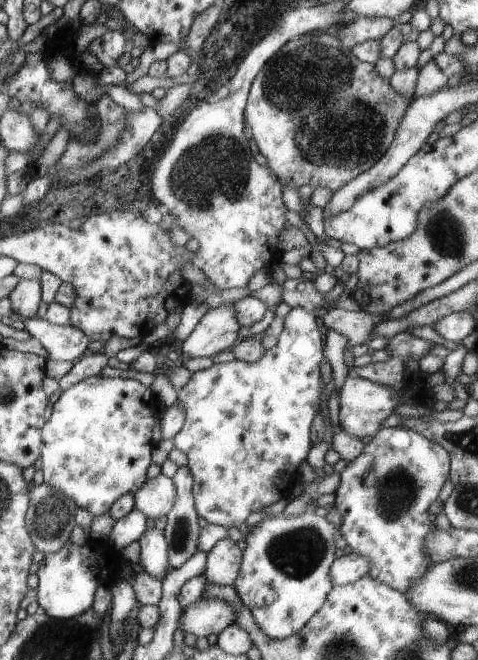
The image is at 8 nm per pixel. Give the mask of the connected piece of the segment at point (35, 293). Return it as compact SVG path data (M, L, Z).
M18 279L8 294L15 318L33 319L39 306L41 287L38 279Z

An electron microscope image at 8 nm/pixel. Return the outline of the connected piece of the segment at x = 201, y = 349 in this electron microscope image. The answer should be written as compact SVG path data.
M222 304L207 309L191 334L181 341L184 357L213 357L216 353L229 350L239 340L234 306Z

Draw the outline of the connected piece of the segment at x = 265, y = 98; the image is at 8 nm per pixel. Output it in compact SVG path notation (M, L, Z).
M309 32L309 34L303 34L299 38L293 38L289 42L283 44L283 48L279 48L271 58L269 62L265 62L263 70L255 76L255 80L251 83L250 91L246 100L244 108L244 120L247 120L251 125L251 136L255 141L258 148L258 152L261 153L266 160L266 166L272 171L272 174L285 185L292 187L293 189L308 184L311 188L317 188L317 186L329 188L334 193L341 186L347 184L349 180L355 178L358 174L365 172L368 168L371 168L377 160L381 158L382 154L388 149L395 131L401 122L403 113L407 110L410 104L410 98L407 95L402 95L400 92L393 90L393 87L389 84L388 79L381 78L380 74L376 73L375 67L371 63L364 63L357 60L352 52L345 48L339 39L330 37L327 33L323 32Z

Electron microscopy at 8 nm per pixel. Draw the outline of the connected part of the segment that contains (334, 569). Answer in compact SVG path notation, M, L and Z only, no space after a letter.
M345 553L329 565L328 577L333 585L344 585L361 578L371 566L367 557L357 553Z

